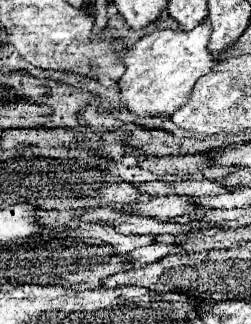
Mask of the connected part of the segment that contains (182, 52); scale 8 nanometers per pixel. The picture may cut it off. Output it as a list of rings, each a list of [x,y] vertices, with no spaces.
[[[204,20],[190,32],[182,30],[154,30],[152,34],[140,38],[124,58],[124,76],[120,78],[118,92],[120,102],[132,114],[144,116],[160,116],[174,114],[192,94],[196,80],[208,74],[218,60],[206,48],[210,38],[210,24]]]

